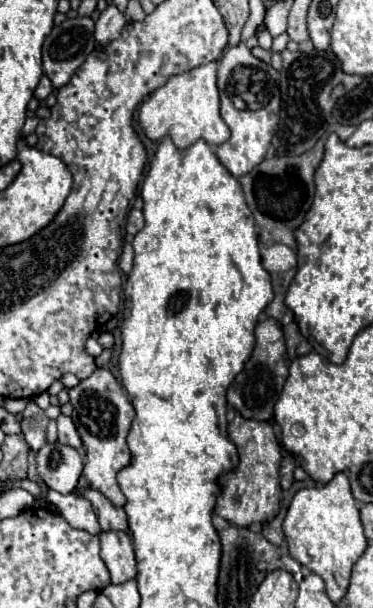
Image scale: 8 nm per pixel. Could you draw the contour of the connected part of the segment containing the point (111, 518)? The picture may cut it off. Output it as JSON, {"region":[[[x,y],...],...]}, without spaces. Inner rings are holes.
{"region":[[[92,486],[76,488],[76,494],[86,496],[86,500],[90,500],[90,504],[92,504],[92,508],[100,520],[102,530],[124,530],[124,532],[128,532],[128,520],[126,520],[124,508],[110,504],[110,500],[106,500],[106,496],[102,496],[102,492],[98,492]]]}

